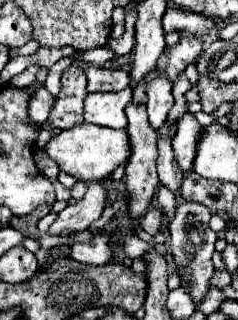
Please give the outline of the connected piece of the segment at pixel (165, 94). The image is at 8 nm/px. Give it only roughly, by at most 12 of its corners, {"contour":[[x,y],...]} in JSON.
{"contour":[[155,74],[147,76],[149,124],[159,130],[173,108],[171,84]]}

